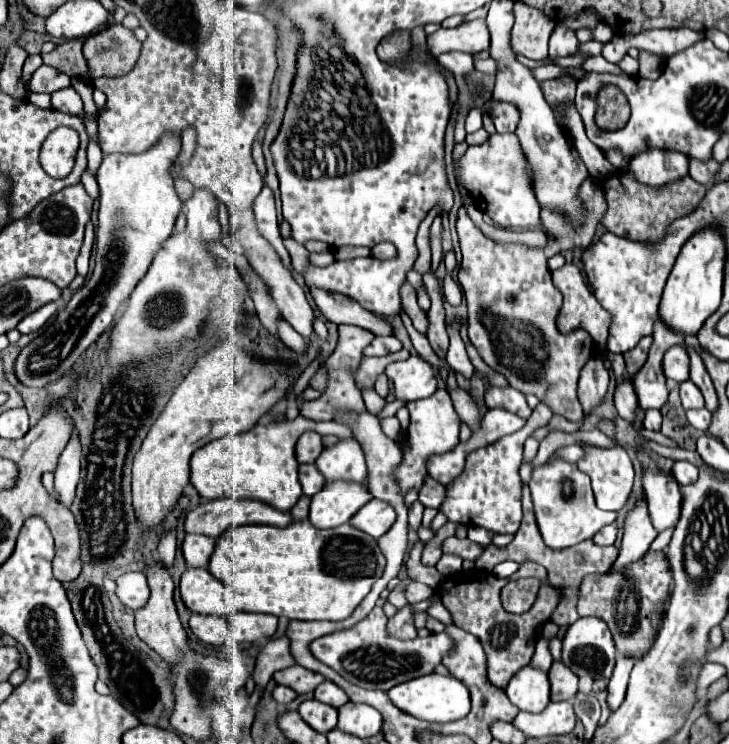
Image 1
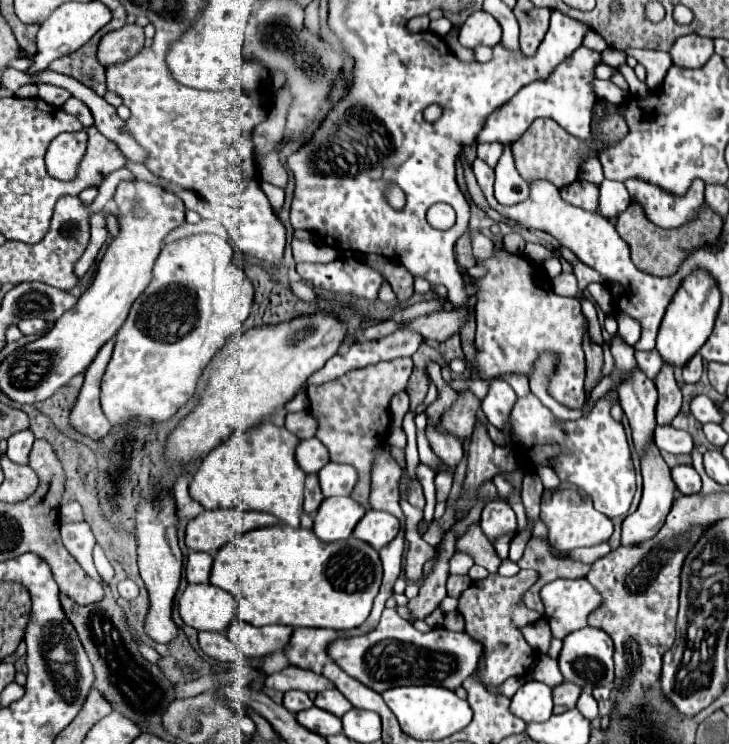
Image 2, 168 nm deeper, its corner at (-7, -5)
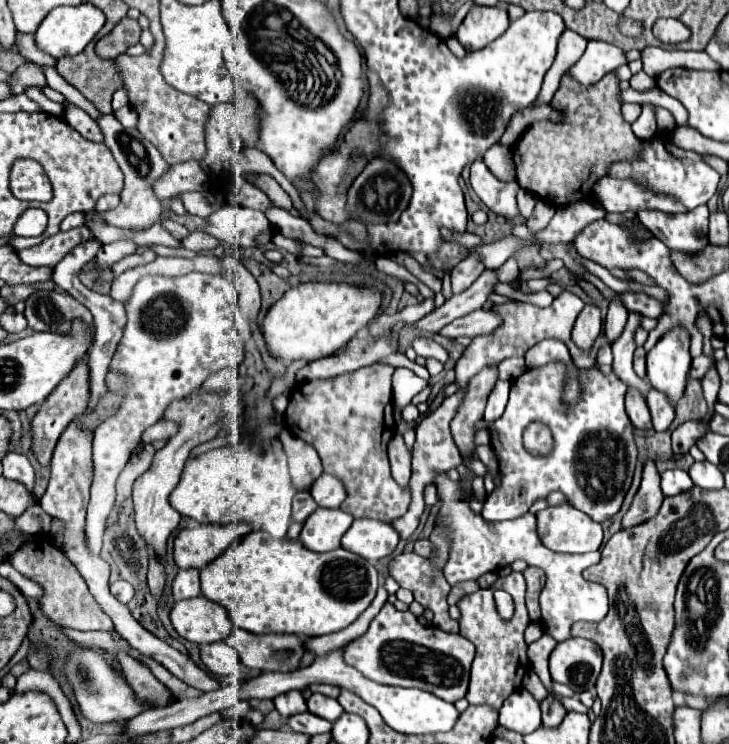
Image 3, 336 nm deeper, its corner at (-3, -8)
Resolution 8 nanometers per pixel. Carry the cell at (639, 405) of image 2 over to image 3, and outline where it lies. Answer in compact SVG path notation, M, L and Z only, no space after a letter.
M632 311L628 315L628 321L626 321L626 327L624 327L622 335L616 341L612 341L612 353L614 353L612 369L616 371L616 375L620 375L620 379L624 379L624 383L628 387L636 387L646 395L648 383L644 379L640 379L632 369L632 355L634 355L634 349L636 349L634 333L640 327L640 321L642 321L642 315Z

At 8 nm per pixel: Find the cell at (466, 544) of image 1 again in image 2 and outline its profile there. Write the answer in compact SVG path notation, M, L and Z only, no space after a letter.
M478 524L470 526L470 530L462 538L458 538L456 552L470 554L474 558L474 562L478 566L484 566L488 572L496 572L498 566L500 566L500 562L502 562L496 556L492 542L480 532L480 526Z

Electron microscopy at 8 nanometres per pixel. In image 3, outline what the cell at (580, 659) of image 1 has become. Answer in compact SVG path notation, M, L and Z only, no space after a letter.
M566 639L550 653L552 681L572 687L576 693L594 691L602 667L602 651L588 639Z

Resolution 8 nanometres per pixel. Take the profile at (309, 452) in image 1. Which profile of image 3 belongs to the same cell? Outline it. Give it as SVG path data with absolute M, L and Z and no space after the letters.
M288 429L280 433L280 441L288 457L292 485L296 487L296 491L308 491L310 485L322 473L322 463L320 463L320 457L316 455L316 449L308 447L302 439L296 439L294 435L290 435Z

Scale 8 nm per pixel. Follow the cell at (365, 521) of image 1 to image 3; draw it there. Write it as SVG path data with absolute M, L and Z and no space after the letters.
M356 519L342 537L342 547L370 563L390 555L398 545L398 531L376 519Z

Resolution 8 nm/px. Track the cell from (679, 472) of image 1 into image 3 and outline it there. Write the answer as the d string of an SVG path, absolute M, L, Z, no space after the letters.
M670 469L660 475L660 489L664 495L678 495L682 491L688 491L692 487L692 479L682 469Z

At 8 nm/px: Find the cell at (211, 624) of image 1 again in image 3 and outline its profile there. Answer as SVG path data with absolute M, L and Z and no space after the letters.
M218 641L218 643L210 643L210 645L202 645L200 653L202 653L202 663L206 665L206 669L210 673L214 673L218 677L240 679L240 675L242 675L240 655L236 655L236 651L232 647L228 647L228 643Z

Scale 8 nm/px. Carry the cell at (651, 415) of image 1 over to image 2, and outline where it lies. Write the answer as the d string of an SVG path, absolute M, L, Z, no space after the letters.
M670 424L658 426L654 430L654 442L660 450L672 452L672 454L690 454L694 444L692 444L692 436L684 430L676 430Z

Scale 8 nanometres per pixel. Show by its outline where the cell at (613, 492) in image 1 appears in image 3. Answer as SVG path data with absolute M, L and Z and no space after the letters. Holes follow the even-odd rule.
M546 363L536 369L526 369L520 377L512 381L510 387L510 401L506 407L506 413L496 419L496 421L478 421L474 427L476 431L486 429L490 435L490 447L496 453L498 459L498 475L500 475L500 485L486 497L482 517L486 521L506 521L506 519L518 519L524 515L536 499L546 499L552 491L564 493L568 503L580 511L584 511L588 517L594 521L602 523L616 515L622 507L624 495L630 489L636 459L638 459L638 449L634 441L634 427L624 411L624 393L626 385L618 379L614 371L604 375L598 367L590 369L578 369L578 383L580 383L580 397L572 407L564 407L562 403L562 393L568 383L568 367L564 363ZM532 421L542 421L550 427L554 435L554 449L548 457L536 457L530 455L524 445L522 445L522 433Z

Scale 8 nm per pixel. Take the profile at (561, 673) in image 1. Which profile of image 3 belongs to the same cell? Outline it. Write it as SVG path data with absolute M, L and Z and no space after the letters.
M548 695L542 703L540 703L540 711L542 711L542 727L558 727L566 715L566 709L562 707L562 703L558 699L554 699L552 695Z

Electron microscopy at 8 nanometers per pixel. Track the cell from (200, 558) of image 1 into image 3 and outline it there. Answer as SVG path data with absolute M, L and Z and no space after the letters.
M178 571L172 583L172 597L174 601L192 599L200 595L200 573L198 571Z

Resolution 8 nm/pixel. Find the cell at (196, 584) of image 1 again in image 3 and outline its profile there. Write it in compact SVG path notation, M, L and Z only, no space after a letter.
M202 595L186 599L184 603L174 603L170 619L178 635L196 645L222 641L232 631L232 621L224 607L204 599Z

